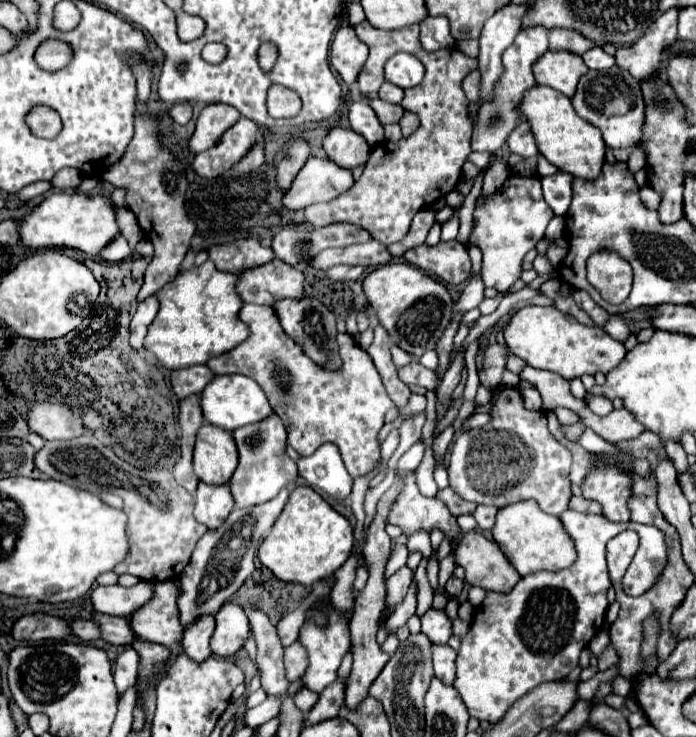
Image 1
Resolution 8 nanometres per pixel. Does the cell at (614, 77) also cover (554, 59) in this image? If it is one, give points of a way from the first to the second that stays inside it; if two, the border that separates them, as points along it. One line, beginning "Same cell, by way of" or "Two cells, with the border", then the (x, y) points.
Two cells, with the border (571, 99), (575, 95), (579, 80), (588, 72), (588, 69)

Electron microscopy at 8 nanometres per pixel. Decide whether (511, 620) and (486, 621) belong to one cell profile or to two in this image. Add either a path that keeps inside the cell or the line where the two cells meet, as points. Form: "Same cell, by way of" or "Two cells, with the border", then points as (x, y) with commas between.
Same cell, by way of (499, 615)

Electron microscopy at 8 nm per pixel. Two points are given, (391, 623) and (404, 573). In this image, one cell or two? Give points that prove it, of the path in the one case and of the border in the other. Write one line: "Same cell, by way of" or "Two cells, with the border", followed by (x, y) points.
Two cells, with the border (382, 627), (387, 616), (394, 610), (394, 607), (405, 599), (409, 586), (414, 580)

